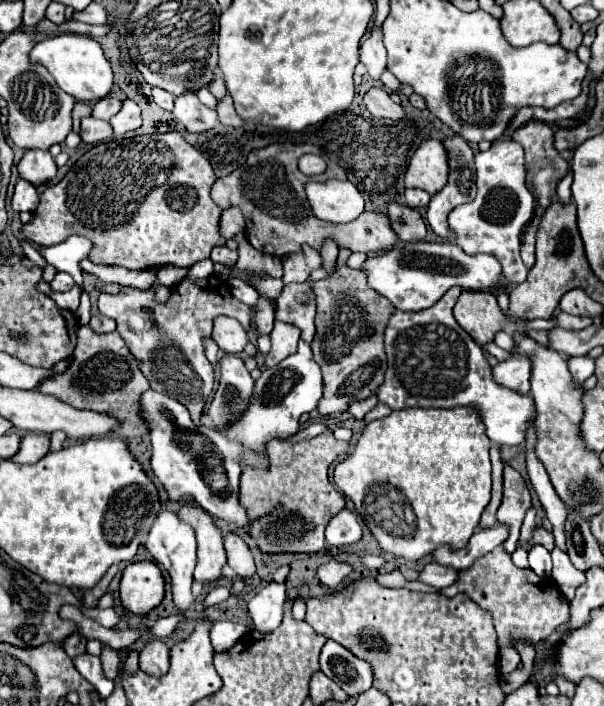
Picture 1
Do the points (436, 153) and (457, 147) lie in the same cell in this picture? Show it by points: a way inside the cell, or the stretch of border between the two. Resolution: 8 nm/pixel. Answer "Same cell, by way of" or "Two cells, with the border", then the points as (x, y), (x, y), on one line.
Two cells, with the border (432, 197), (447, 185), (450, 174), (448, 152), (443, 141)

